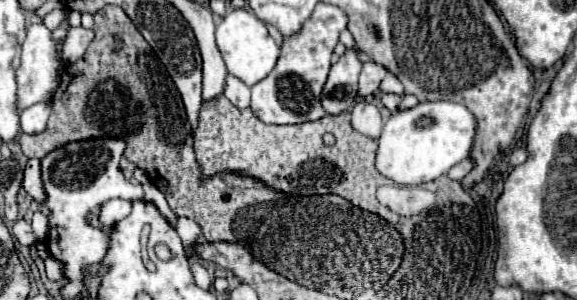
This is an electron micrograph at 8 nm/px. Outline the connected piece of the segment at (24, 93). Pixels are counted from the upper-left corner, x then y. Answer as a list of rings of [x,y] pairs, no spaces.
[[[44,23],[28,27],[26,41],[22,43],[22,63],[16,73],[18,81],[18,111],[24,111],[36,103],[46,103],[52,99],[60,85],[62,65],[56,61],[56,47],[52,43],[52,33]]]

